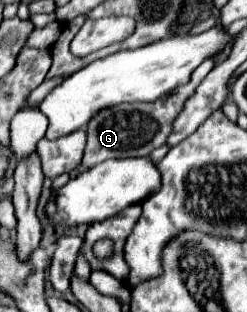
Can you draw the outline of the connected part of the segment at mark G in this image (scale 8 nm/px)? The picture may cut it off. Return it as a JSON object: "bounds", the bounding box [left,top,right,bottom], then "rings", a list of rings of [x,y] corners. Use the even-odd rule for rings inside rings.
{"bounds":[82,59,214,169],"rings":[[[206,59],[202,65],[198,65],[190,77],[190,83],[186,87],[178,87],[178,91],[172,91],[170,95],[162,95],[162,99],[156,99],[154,103],[122,103],[116,107],[108,107],[100,111],[86,127],[88,131],[88,143],[86,153],[82,159],[82,167],[90,169],[106,159],[126,159],[126,157],[146,157],[156,147],[166,143],[166,137],[172,131],[174,117],[182,111],[184,101],[196,91],[196,87],[202,83],[202,79],[214,69],[214,59]]]}

